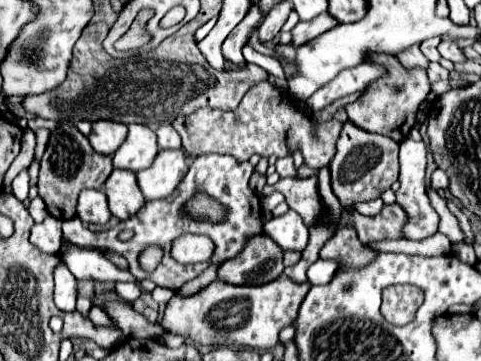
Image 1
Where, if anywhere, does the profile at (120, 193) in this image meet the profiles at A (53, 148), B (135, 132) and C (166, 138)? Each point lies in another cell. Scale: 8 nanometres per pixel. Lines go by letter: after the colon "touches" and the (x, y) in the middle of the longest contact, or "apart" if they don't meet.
A: touches (107, 178)
B: touches (125, 169)
C: apart

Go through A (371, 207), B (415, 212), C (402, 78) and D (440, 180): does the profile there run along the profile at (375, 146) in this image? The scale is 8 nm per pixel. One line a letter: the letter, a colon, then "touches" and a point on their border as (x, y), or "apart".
A: touches (365, 201)
B: touches (398, 162)
C: touches (373, 132)
D: apart

